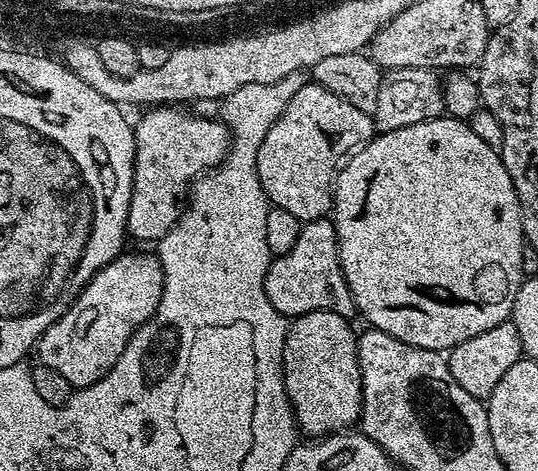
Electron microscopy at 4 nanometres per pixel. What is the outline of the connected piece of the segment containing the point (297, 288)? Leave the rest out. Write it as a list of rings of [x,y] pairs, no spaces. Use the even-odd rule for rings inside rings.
[[[329,216],[303,224],[292,251],[271,260],[264,289],[268,303],[272,303],[272,307],[276,307],[276,311],[280,311],[287,319],[308,315],[312,311],[332,311],[347,319],[355,316],[352,291],[348,291],[348,283],[340,267],[338,236]]]

